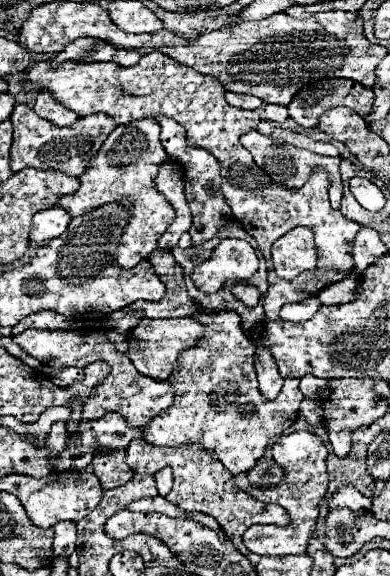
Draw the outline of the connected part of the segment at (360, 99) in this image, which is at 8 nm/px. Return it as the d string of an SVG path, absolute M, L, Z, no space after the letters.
M330 78L330 80L318 80L316 84L308 84L308 88L300 88L300 92L296 92L296 96L292 96L292 104L288 104L288 112L290 118L302 126L302 128L314 128L320 120L320 114L336 108L336 106L348 106L352 110L356 110L362 118L368 116L370 108L372 108L372 100L374 94L370 88L356 84L354 80L346 80L346 78Z

